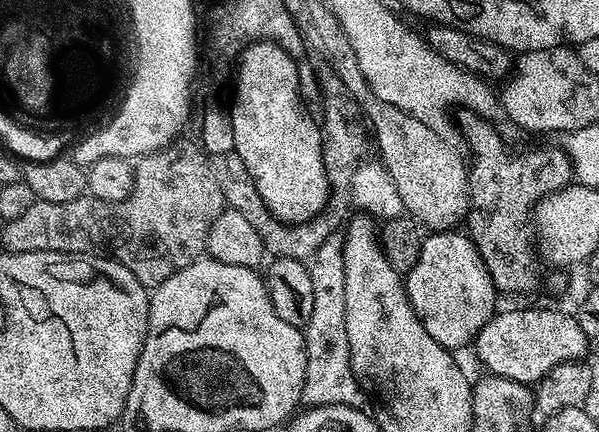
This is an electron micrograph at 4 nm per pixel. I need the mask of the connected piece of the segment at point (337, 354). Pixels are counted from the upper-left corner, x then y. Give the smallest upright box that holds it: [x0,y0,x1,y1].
[302,239,364,409]

